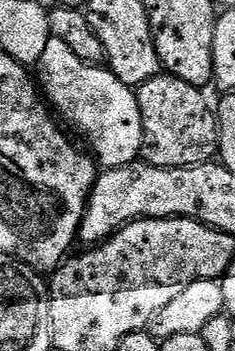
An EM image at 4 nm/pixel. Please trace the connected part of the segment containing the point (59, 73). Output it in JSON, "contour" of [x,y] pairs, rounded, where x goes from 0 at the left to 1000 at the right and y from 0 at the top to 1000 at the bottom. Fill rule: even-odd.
{"contour":[[[221,103],[200,123],[174,194],[200,202],[196,282],[221,299],[251,296],[255,313],[404,407],[396,433],[426,470],[460,481],[528,479],[596,453],[609,339],[587,271],[553,245],[519,239],[451,191],[374,182],[311,154],[260,103]]]}

